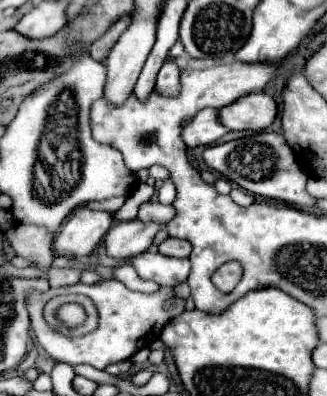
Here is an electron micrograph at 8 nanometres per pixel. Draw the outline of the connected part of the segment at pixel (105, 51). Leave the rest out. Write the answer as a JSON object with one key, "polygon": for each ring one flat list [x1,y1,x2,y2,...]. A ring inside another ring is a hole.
{"polygon":[[118,20,116,24,112,24,112,28,110,28,98,42,92,44,90,56,92,56,96,62,102,62,102,60,110,54,110,50,114,48,114,44,118,42,120,34,122,34,126,28,128,28,128,22,124,22,124,20]]}

